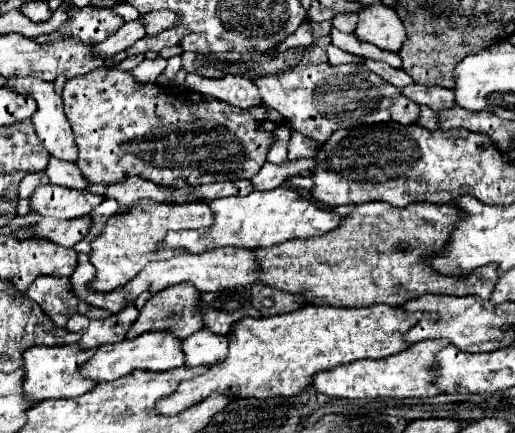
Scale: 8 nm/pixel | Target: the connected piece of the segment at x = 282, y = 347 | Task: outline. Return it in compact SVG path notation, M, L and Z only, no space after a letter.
M307 305L293 313L275 317L245 317L229 333L229 355L223 363L209 367L205 375L183 381L179 389L157 401L157 413L177 415L207 399L211 393L229 397L293 397L313 383L313 375L357 359L383 359L411 347L403 335L423 319L425 313L409 313L403 307L331 307Z

